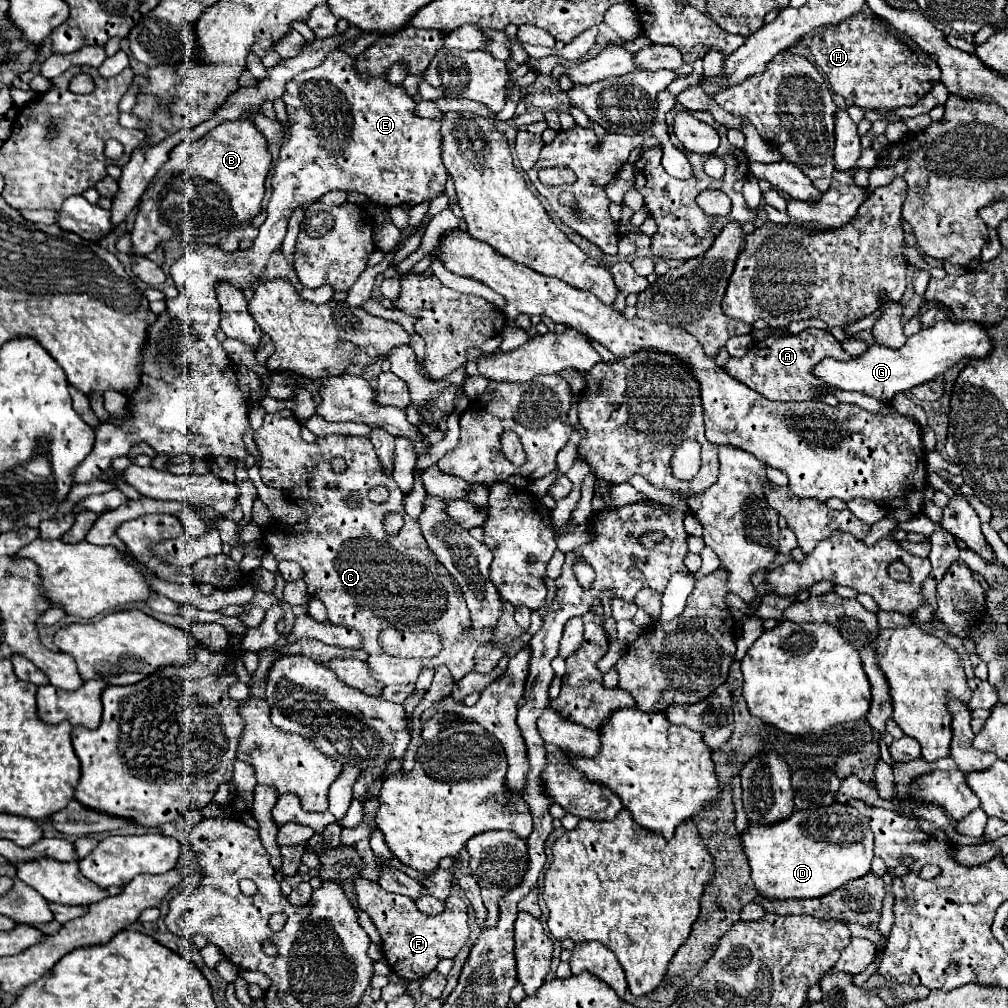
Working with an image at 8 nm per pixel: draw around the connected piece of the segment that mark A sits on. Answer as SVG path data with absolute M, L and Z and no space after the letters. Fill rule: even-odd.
M808 328L800 332L798 336L782 336L782 334L770 334L766 340L756 342L748 350L744 358L730 358L724 366L724 370L736 378L738 382L746 384L748 388L756 390L760 396L768 400L778 400L778 402L806 402L806 400L816 400L822 392L830 388L822 380L816 380L812 376L812 368L824 360L824 358L836 358L836 360L850 360L852 356L844 352L840 342L832 338L830 332Z

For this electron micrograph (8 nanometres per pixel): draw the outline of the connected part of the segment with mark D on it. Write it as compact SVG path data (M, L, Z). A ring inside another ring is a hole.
M848 804L796 810L784 822L750 826L742 836L742 846L752 868L756 890L770 900L826 896L842 884L866 876L874 858L874 836L868 820Z

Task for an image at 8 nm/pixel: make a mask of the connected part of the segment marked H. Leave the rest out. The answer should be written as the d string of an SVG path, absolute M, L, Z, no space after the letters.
M858 12L848 20L826 26L812 36L810 52L832 90L862 110L890 110L914 106L940 80L938 64L908 36L892 28L884 18Z

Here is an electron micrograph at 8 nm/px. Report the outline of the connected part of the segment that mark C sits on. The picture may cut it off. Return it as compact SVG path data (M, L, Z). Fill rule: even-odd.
M280 410L274 414L264 416L264 424L260 430L254 432L254 442L260 452L260 476L262 482L270 488L278 488L282 492L288 492L286 498L300 506L304 514L308 516L306 522L300 524L282 524L274 522L268 526L262 526L262 546L274 558L280 560L292 560L298 562L304 568L304 581L308 586L308 594L312 598L318 598L324 602L328 610L328 620L332 624L356 628L362 634L362 650L370 654L368 666L370 676L382 684L414 684L420 676L422 668L438 668L446 666L454 680L464 678L468 672L474 670L474 656L480 646L486 646L494 638L494 630L480 630L476 632L470 622L470 612L464 602L464 594L460 592L460 586L456 580L452 580L452 574L432 556L432 550L428 548L418 520L410 518L404 512L402 498L404 494L390 476L382 474L382 466L376 460L376 452L372 448L372 442L362 436L320 436L316 442L304 442L300 436L300 422L296 420L292 410ZM332 456L342 456L346 460L344 474L334 474L330 468ZM374 486L386 486L390 496L382 504L374 504L368 500L368 490ZM358 494L358 502L350 502L348 496ZM390 512L398 512L404 518L404 526L398 530L396 536L390 536L384 528L384 518ZM386 628L402 628L402 630L414 630L414 632L434 632L442 638L442 654L430 660L402 660L392 658L380 650L378 634Z

